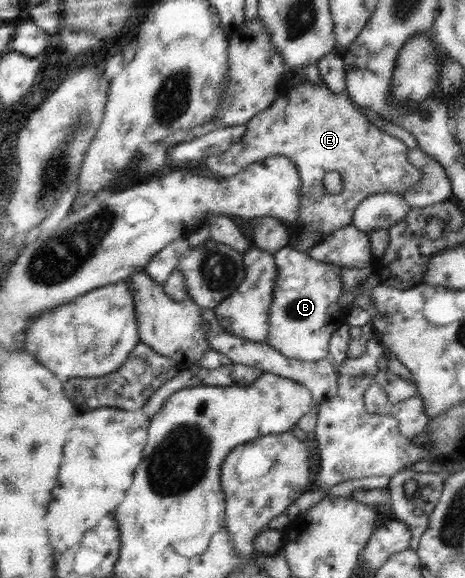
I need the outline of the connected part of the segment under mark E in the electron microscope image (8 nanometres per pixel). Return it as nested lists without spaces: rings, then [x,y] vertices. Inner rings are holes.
[[[320,79],[318,85],[312,86],[308,82],[302,82],[288,88],[266,110],[255,114],[254,118],[246,122],[245,133],[238,142],[232,143],[228,150],[216,156],[206,157],[196,174],[205,174],[212,178],[230,178],[255,162],[276,154],[285,156],[296,165],[301,182],[298,216],[294,223],[288,224],[292,239],[295,234],[300,235],[300,231],[304,234],[304,230],[318,230],[328,236],[351,225],[355,208],[364,198],[374,193],[400,194],[418,184],[421,170],[410,162],[408,152],[409,149],[405,147],[404,142],[380,130],[360,113],[360,106],[353,102],[347,90],[336,94]],[[327,172],[339,172],[342,175],[342,192],[335,195],[327,193],[324,186],[324,175]]]

